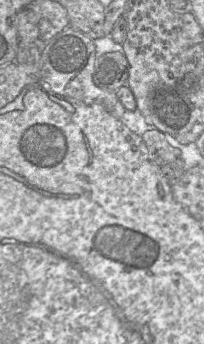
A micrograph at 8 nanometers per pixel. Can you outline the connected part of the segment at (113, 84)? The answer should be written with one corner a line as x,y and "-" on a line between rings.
123,51
108,52
96,56
93,81
105,90
116,92
120,87
128,85
129,63

